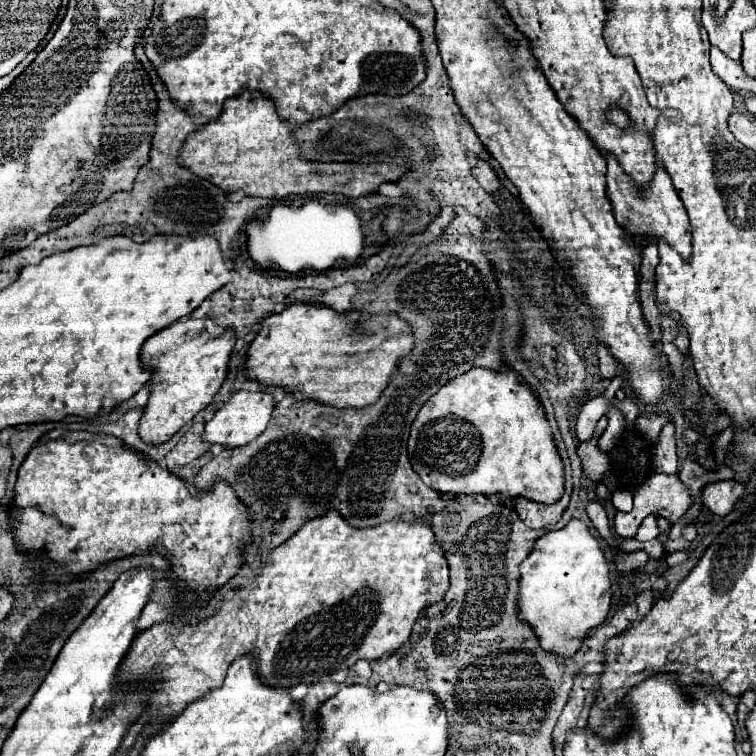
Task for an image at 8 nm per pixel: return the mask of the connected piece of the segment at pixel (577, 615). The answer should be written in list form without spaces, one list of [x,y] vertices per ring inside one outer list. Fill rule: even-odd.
[[[570,519],[566,527],[558,531],[548,531],[546,535],[542,535],[536,541],[528,559],[520,565],[520,575],[522,575],[520,591],[518,591],[520,619],[526,619],[532,625],[534,633],[540,639],[540,645],[546,651],[558,651],[558,655],[574,655],[584,635],[592,627],[598,627],[610,611],[610,601],[612,601],[610,567],[598,539],[590,533],[588,525],[580,519]]]

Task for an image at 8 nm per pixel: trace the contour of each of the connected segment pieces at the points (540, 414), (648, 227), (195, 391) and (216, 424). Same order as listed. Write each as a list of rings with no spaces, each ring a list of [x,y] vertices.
[[[470,369],[448,381],[428,399],[412,423],[408,455],[420,479],[438,493],[482,493],[498,497],[526,497],[538,503],[556,503],[564,493],[564,463],[552,437],[542,401],[530,391],[518,371]]]
[[[606,153],[606,163],[608,163],[608,173],[606,173],[606,195],[608,195],[608,201],[612,203],[612,213],[616,217],[616,221],[620,223],[620,227],[624,227],[628,233],[634,235],[634,239],[642,239],[642,237],[654,237],[654,239],[666,239],[680,255],[684,255],[684,259],[688,259],[688,255],[692,253],[692,245],[690,245],[690,221],[688,221],[688,215],[686,215],[686,209],[672,185],[672,179],[666,175],[664,167],[660,163],[656,163],[656,171],[654,171],[654,177],[650,179],[648,187],[644,191],[640,191],[640,185],[638,185],[638,191],[634,187],[634,179],[620,167],[618,159],[612,155],[612,153]]]
[[[184,317],[152,335],[142,349],[144,367],[152,369],[154,389],[140,419],[140,437],[146,443],[168,441],[184,423],[212,403],[228,375],[228,361],[236,345],[232,329],[220,327],[212,317]]]
[[[236,391],[218,411],[216,415],[206,423],[204,429],[204,441],[208,443],[220,443],[220,445],[228,445],[228,447],[240,447],[250,443],[252,439],[256,439],[268,425],[270,417],[274,411],[274,399],[272,393],[268,391]]]

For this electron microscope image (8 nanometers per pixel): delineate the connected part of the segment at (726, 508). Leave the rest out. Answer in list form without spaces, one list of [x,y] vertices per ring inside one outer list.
[[[718,481],[712,485],[706,485],[702,491],[702,501],[704,505],[716,513],[716,515],[726,515],[732,511],[736,499],[740,499],[744,493],[744,487],[736,481]]]

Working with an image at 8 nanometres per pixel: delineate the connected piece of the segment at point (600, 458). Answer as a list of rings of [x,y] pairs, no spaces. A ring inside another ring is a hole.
[[[598,421],[592,439],[578,443],[578,455],[580,455],[580,459],[582,459],[582,469],[584,469],[584,473],[586,473],[590,479],[594,479],[594,481],[600,481],[602,475],[604,475],[604,471],[610,467],[608,455],[598,449],[598,439],[600,439],[600,435],[604,433],[606,423],[608,423],[608,421]]]

